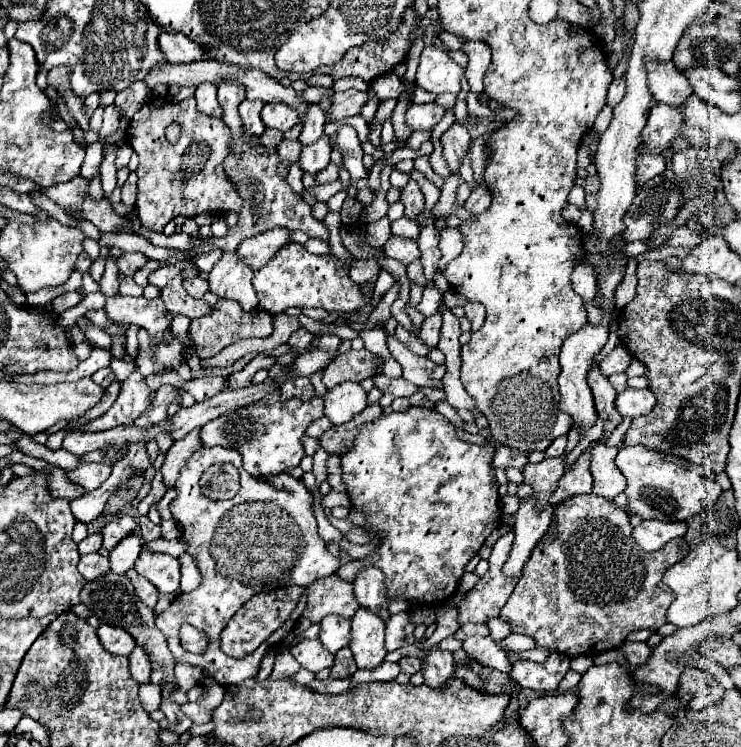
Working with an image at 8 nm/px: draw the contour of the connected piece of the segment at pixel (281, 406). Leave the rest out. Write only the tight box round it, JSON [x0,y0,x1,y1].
[201,390,323,478]

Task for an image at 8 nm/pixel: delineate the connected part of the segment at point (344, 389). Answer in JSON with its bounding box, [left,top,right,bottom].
[325,382,367,424]

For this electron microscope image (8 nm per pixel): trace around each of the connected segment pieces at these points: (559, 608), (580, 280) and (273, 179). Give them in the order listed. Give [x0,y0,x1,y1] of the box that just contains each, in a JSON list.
[[499,494,689,658],[571,258,597,302],[165,82,329,264]]

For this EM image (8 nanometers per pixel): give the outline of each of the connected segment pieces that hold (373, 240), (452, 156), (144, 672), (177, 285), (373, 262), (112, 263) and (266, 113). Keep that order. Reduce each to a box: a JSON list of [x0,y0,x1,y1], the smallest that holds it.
[[366,216,391,248],[441,124,471,174],[129,646,151,684],[161,276,211,318],[349,258,382,284],[99,258,119,298],[261,104,299,132]]

